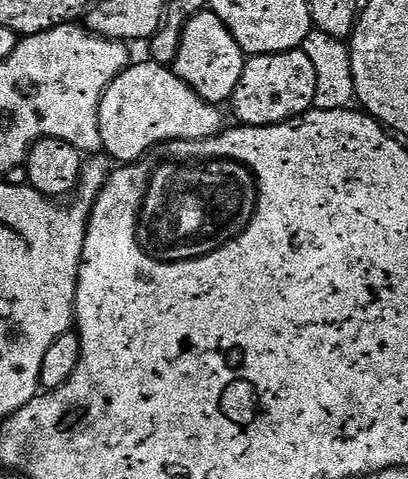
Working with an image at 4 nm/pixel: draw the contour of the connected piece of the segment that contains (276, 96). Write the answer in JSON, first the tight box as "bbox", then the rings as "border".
{"bbox":[230,50,316,126],"border":[[[301,50],[248,56],[242,78],[238,78],[238,86],[234,86],[230,101],[230,109],[236,115],[235,123],[240,126],[274,126],[303,117],[304,113],[313,111],[316,85],[314,65]]]}

